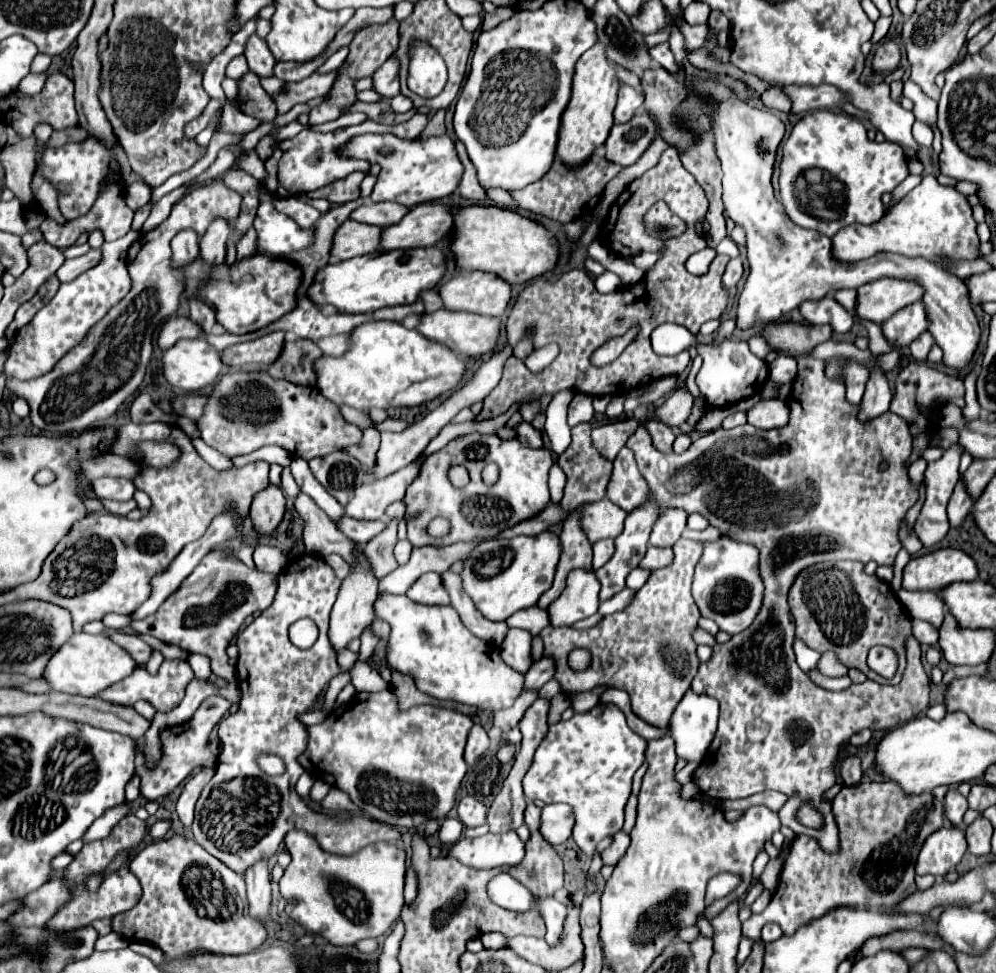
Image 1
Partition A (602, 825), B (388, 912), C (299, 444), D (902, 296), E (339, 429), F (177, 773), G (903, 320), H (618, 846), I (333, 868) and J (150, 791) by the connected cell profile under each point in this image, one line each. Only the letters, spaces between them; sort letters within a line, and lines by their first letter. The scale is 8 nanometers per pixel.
A
B I
C E
D
F J
G
H

